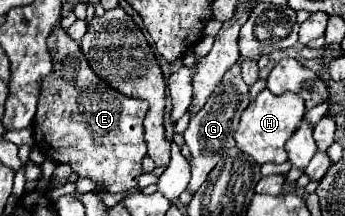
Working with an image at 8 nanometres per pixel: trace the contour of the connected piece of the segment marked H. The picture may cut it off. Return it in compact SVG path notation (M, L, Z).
M264 89L262 93L258 93L256 101L252 101L244 109L240 117L240 125L234 133L236 147L242 153L248 153L250 157L254 157L254 161L260 165L262 163L284 163L288 159L284 145L296 131L296 125L300 125L302 117L304 117L304 101L300 101L296 93L274 95L268 89Z

